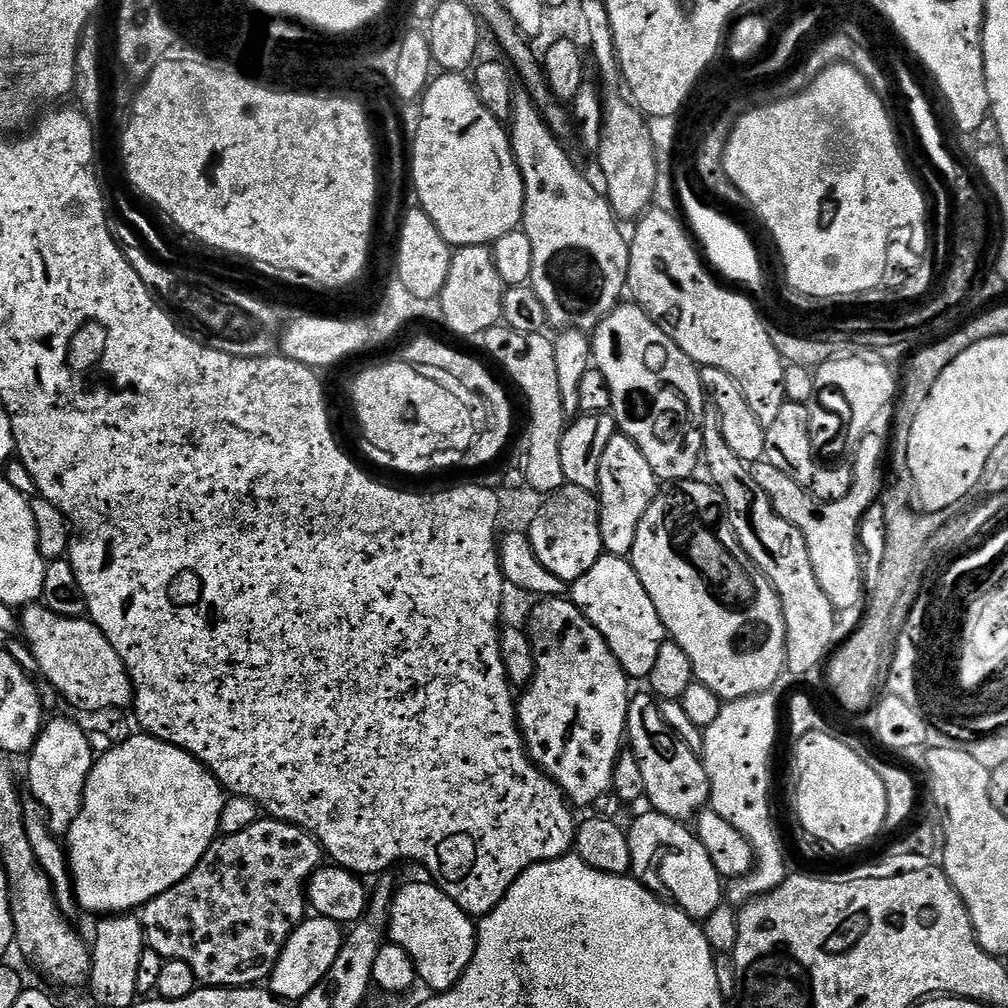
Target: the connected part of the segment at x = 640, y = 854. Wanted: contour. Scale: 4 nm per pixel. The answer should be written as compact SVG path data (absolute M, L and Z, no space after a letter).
M648 810L648 813L635 820L627 833L631 873L645 888L661 894L697 922L705 922L704 920L717 912L726 896L724 880L715 869L710 854L697 838L695 831L683 821Z

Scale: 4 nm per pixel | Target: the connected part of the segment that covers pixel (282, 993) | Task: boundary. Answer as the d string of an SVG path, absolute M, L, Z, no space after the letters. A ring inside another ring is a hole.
M313 915L305 918L290 934L278 962L274 966L271 976L268 977L267 987L279 1000L285 1002L299 1002L330 974L330 966L334 966L334 958L344 945L345 929L338 922L325 916Z

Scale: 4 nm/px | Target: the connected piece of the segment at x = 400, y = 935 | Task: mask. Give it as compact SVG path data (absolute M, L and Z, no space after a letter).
M435 883L408 884L392 897L392 909L388 911L386 936L391 943L402 946L416 963L416 975L432 994L448 992L466 974L466 968L474 958L478 924L462 911Z

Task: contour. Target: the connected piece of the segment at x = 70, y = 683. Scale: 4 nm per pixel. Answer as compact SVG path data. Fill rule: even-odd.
M43 603L29 604L23 609L18 620L19 627L24 628L23 641L32 649L37 660L39 675L44 675L49 680L57 697L61 701L73 704L80 712L94 712L110 710L111 708L127 709L133 703L132 679L122 662L118 658L118 650L110 646L106 634L98 630L98 626L88 618L66 618L62 614L54 614L54 610L45 608Z

